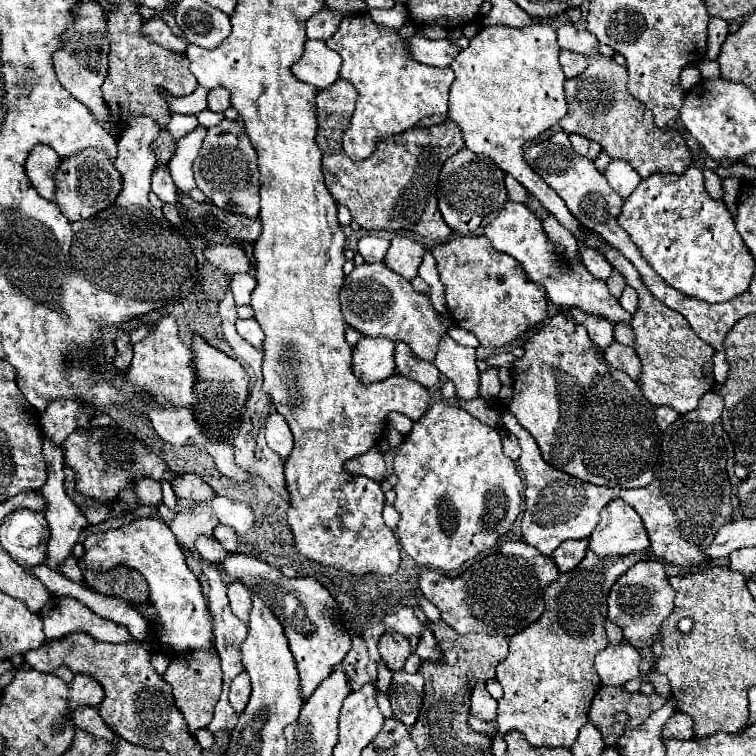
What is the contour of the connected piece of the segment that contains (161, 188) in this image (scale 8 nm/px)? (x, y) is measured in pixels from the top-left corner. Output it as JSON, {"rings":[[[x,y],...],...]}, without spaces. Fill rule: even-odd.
{"rings":[[[168,164],[164,168],[158,168],[154,170],[152,174],[152,192],[166,204],[176,204],[176,186],[172,182],[172,176],[170,176],[170,170],[168,170]]]}

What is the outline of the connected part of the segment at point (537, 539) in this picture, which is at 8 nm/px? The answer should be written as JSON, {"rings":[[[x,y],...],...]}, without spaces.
{"rings":[[[506,408],[502,410],[502,418],[504,418],[502,424],[506,426],[506,430],[518,438],[520,448],[522,448],[522,456],[520,456],[518,464],[520,464],[520,470],[522,470],[524,480],[526,480],[526,490],[524,490],[526,512],[524,512],[524,518],[520,524],[524,542],[532,544],[542,554],[550,556],[556,550],[556,546],[564,540],[588,538],[600,520],[600,510],[610,500],[620,496],[620,488],[588,484],[588,482],[582,482],[566,472],[552,468],[540,456],[540,450],[538,450],[534,438],[516,422],[516,418]]]}

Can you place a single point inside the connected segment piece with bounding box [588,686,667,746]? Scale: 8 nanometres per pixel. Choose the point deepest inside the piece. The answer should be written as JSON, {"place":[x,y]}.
{"place":[608,701]}

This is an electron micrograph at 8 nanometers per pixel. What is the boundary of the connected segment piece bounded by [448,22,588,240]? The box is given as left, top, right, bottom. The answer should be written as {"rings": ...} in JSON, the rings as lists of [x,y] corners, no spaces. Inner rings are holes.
{"rings":[[[534,22],[526,28],[488,26],[488,28],[480,30],[470,40],[470,46],[466,50],[462,50],[454,58],[454,62],[450,64],[450,68],[456,74],[456,80],[450,86],[450,110],[448,110],[448,114],[460,126],[468,150],[472,150],[476,154],[490,156],[504,172],[512,174],[532,196],[536,196],[542,202],[542,206],[552,216],[556,216],[556,220],[560,224],[564,224],[564,228],[568,228],[570,232],[576,232],[578,240],[586,240],[588,232],[570,214],[564,200],[554,190],[550,190],[550,186],[526,164],[524,150],[522,150],[524,142],[534,140],[546,128],[558,124],[558,120],[568,112],[566,98],[564,98],[566,76],[560,68],[558,52],[560,52],[560,46],[556,44],[556,30],[546,22]]]}

